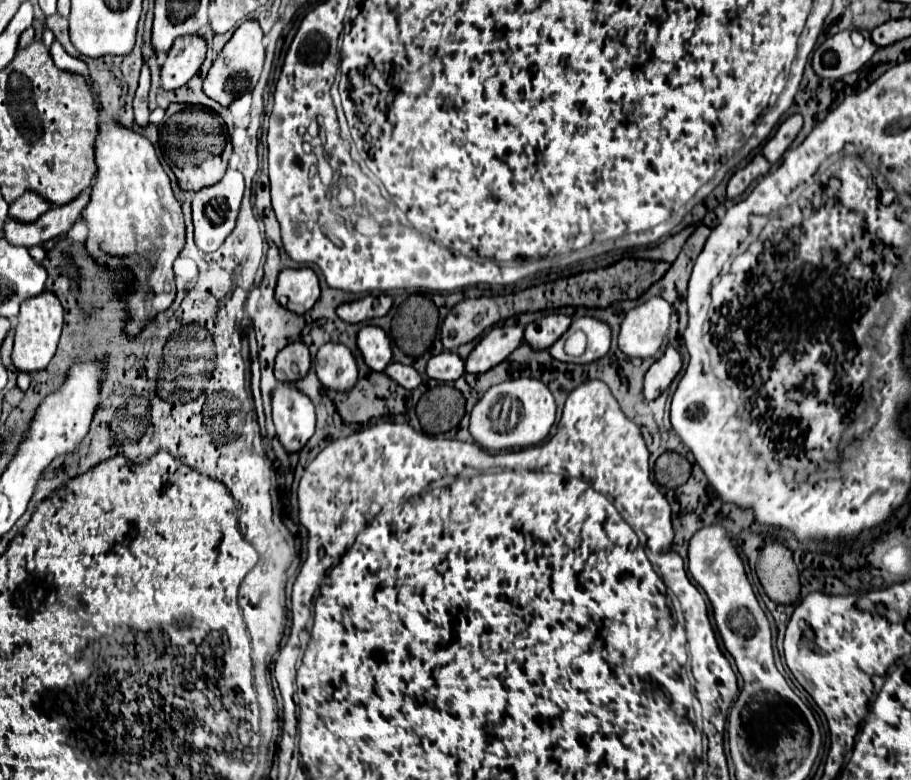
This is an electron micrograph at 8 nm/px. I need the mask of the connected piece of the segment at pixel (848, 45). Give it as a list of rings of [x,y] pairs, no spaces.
[[[842,31],[830,39],[826,39],[812,57],[812,69],[818,77],[840,79],[848,73],[858,71],[870,57],[876,53],[876,45],[866,39],[866,43],[858,49],[850,41],[850,31]]]

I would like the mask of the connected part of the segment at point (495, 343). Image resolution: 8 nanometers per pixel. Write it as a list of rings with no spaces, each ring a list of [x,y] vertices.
[[[494,327],[490,329],[482,341],[474,347],[474,351],[466,359],[466,373],[480,375],[488,369],[502,363],[524,339],[524,327]]]

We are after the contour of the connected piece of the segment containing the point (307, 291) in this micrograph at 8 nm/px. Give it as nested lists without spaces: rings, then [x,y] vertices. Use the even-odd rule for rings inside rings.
[[[284,269],[278,277],[276,299],[292,313],[308,313],[320,299],[316,273],[312,269]]]

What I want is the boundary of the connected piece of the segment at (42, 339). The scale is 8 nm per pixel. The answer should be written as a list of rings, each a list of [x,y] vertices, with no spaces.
[[[44,291],[32,299],[26,299],[18,315],[14,349],[12,349],[12,365],[22,373],[44,369],[56,353],[60,331],[62,331],[62,305],[54,293]]]

